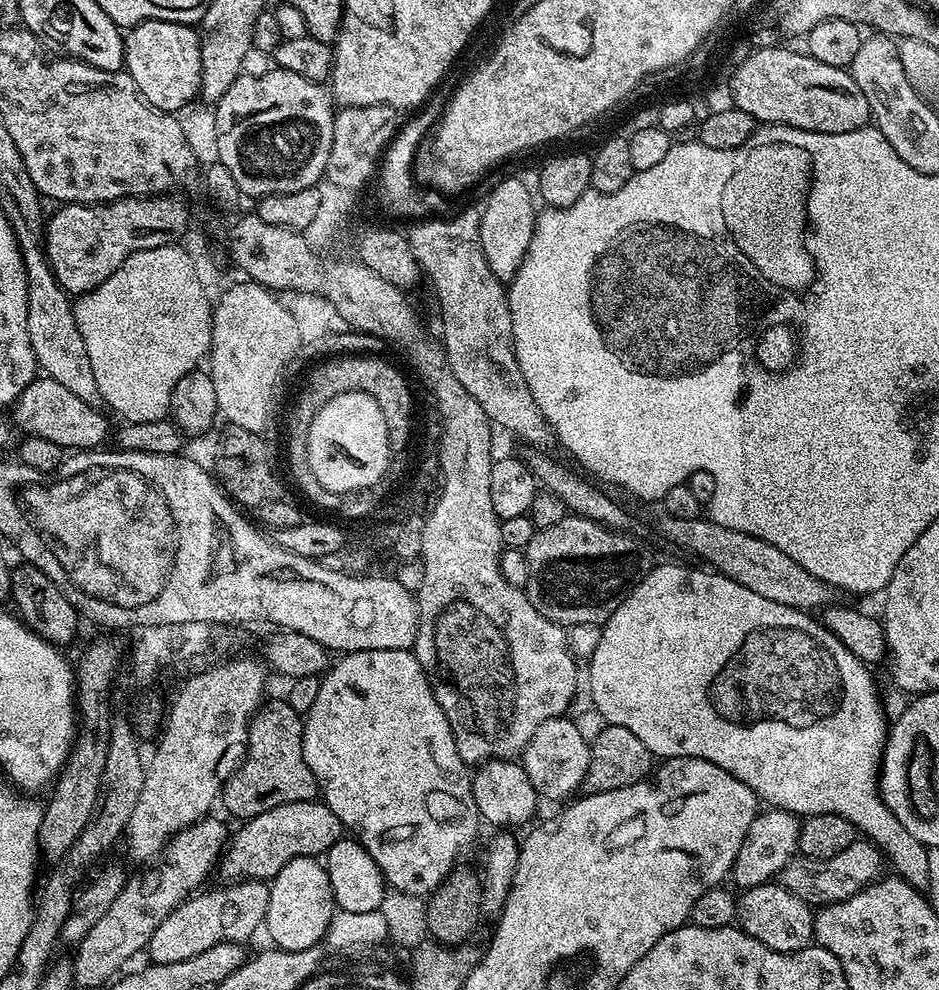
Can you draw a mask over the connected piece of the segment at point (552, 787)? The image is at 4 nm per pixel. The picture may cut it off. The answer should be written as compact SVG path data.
M564 716L542 722L522 753L524 769L526 774L530 774L530 782L534 782L537 797L544 799L545 796L548 800L567 801L575 797L581 791L591 761L590 743L578 734L574 719Z

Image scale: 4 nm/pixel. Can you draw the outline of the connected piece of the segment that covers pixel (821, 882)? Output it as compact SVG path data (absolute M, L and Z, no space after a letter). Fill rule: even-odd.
M857 838L850 846L846 846L846 850L842 850L842 854L834 854L834 858L815 860L809 856L796 854L779 872L778 883L786 890L790 890L790 894L802 898L802 902L813 906L823 906L842 902L858 894L866 886L881 879L885 871L883 868L886 868L884 853L871 840Z

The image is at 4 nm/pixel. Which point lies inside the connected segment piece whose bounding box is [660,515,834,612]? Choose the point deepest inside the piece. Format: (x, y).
(764, 569)

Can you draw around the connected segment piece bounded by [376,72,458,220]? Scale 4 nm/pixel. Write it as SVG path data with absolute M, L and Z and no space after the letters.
M449 72L444 75L428 98L417 109L405 123L397 129L393 139L386 147L378 166L378 179L376 186L376 198L381 210L392 218L410 218L409 220L421 220L426 217L437 217L447 215L449 212L447 195L437 189L423 186L416 177L416 166L414 170L414 158L418 148L429 132L438 124L446 107L452 100L453 94L458 87L458 78L455 73Z

